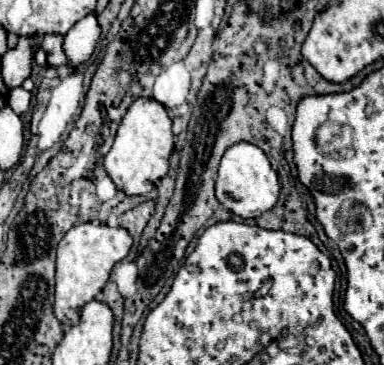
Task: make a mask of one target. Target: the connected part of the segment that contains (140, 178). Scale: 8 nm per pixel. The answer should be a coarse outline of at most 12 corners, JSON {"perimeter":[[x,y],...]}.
{"perimeter":[[137,98],[119,124],[105,170],[127,196],[167,174],[167,110]]}

